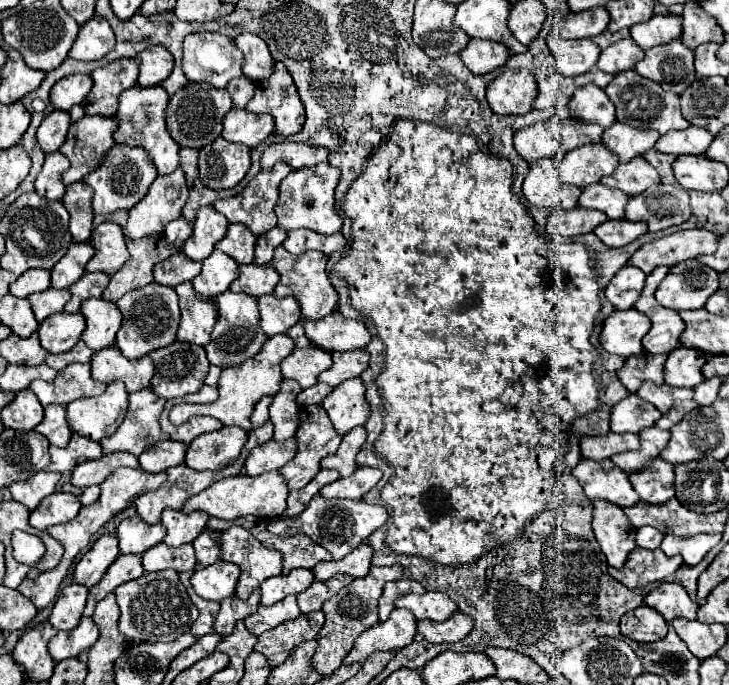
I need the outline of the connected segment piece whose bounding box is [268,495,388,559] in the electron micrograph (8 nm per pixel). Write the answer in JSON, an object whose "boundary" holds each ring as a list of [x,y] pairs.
{"boundary":[[[314,495],[308,507],[290,519],[274,519],[268,523],[268,531],[278,537],[290,537],[296,533],[304,533],[310,539],[316,539],[334,559],[342,559],[346,553],[356,549],[362,541],[366,541],[378,527],[382,527],[388,519],[388,513],[382,505],[370,505],[362,499],[348,501],[348,499],[326,499],[322,495]]]}

